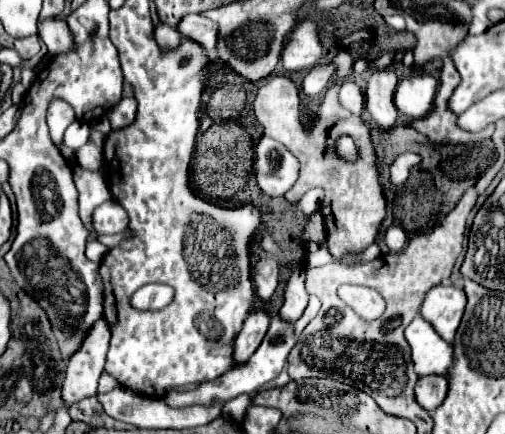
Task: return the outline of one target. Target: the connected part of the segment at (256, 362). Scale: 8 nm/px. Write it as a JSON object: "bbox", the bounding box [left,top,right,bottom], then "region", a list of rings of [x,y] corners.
{"bbox":[164,317,295,408],"region":[[[273,317],[271,325],[269,325],[269,331],[263,339],[263,343],[257,347],[257,351],[239,367],[223,373],[219,379],[215,381],[207,381],[207,383],[201,383],[197,385],[193,391],[175,391],[170,390],[164,397],[167,404],[174,408],[191,407],[191,405],[203,405],[203,407],[209,407],[209,405],[215,405],[215,403],[225,403],[225,401],[231,401],[243,393],[255,393],[261,385],[273,381],[281,371],[283,367],[287,365],[287,357],[289,357],[289,351],[293,349],[295,345],[295,335],[293,335],[293,325],[281,321],[279,317]]]}

